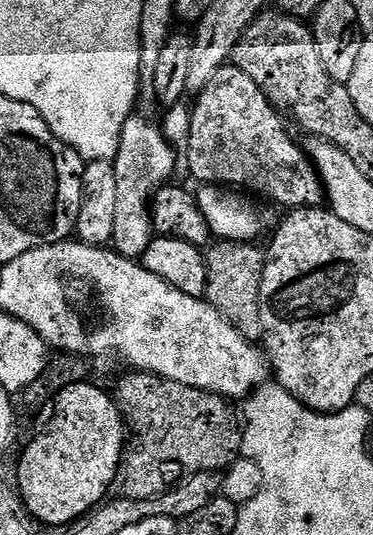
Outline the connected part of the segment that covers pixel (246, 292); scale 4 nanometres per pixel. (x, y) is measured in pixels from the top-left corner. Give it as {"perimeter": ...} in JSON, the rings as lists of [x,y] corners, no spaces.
{"perimeter":[[[215,240],[205,250],[208,287],[205,300],[228,322],[244,339],[255,343],[262,340],[260,323],[260,287],[262,272],[266,266],[266,249],[254,241]]]}

